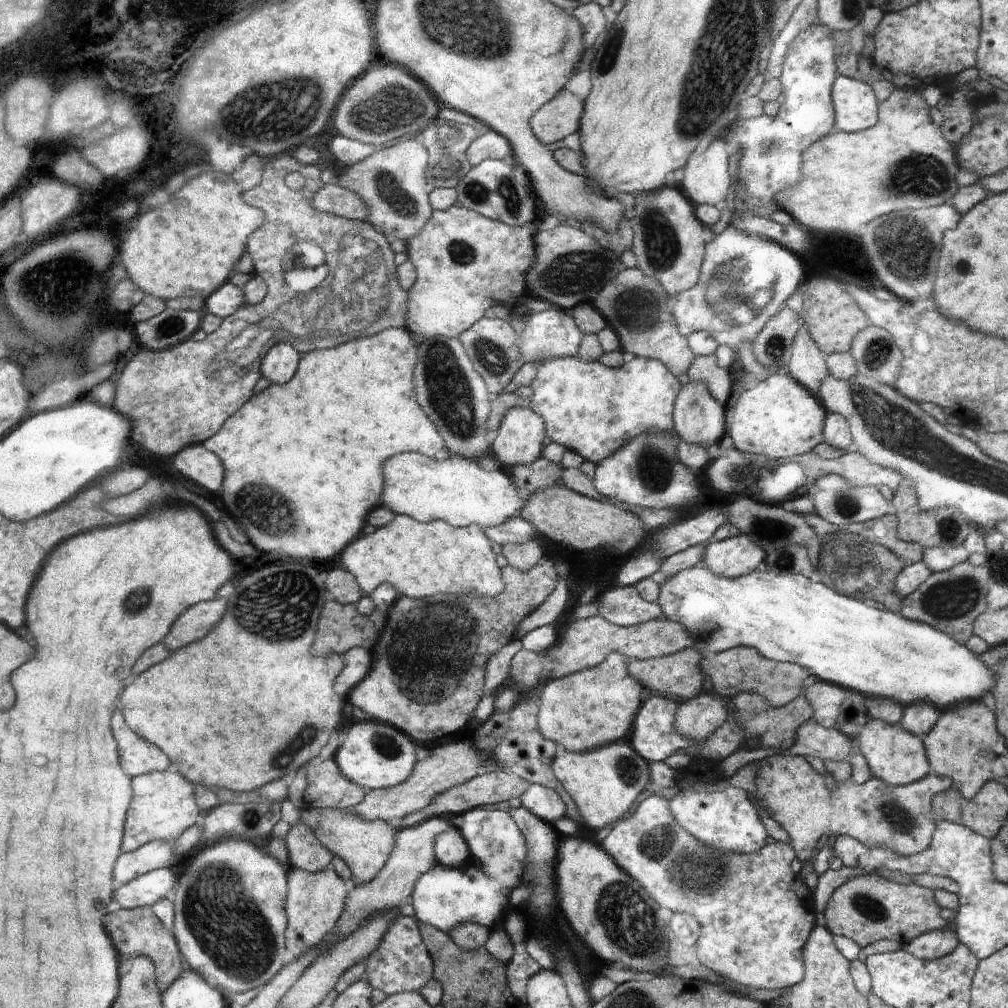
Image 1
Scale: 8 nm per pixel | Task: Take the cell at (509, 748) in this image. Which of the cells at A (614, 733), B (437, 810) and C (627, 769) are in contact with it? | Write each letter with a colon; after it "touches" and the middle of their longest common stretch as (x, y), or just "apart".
A: touches (538, 727)
B: touches (509, 772)
C: touches (564, 789)

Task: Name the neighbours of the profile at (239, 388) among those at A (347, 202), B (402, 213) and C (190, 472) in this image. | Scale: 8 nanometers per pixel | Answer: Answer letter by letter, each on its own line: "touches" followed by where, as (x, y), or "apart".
A: touches (331, 213)
B: touches (379, 230)
C: touches (187, 446)

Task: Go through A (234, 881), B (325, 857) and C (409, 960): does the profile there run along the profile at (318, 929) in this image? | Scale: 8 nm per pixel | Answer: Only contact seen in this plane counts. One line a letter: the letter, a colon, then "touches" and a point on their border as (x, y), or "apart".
A: touches (285, 931)
B: touches (310, 871)
C: apart

